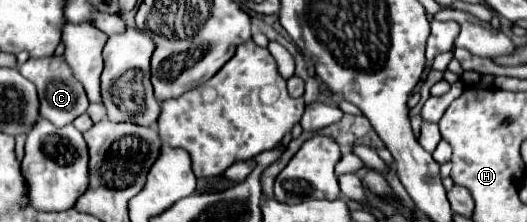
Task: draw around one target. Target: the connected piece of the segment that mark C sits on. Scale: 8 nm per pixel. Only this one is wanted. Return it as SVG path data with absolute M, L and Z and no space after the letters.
M43 57L43 59L29 59L27 63L23 63L19 67L19 73L23 77L27 77L31 83L35 83L37 93L39 93L39 113L43 119L51 121L57 127L69 125L73 123L73 119L77 119L79 115L83 115L89 107L89 99L85 95L83 85L73 77L71 69L67 67L67 61L63 57Z

